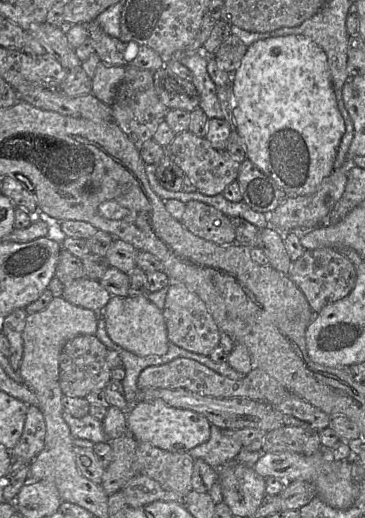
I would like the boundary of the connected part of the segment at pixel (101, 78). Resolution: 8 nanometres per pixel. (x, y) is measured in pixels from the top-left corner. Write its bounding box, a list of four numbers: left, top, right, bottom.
[91,61,125,106]

